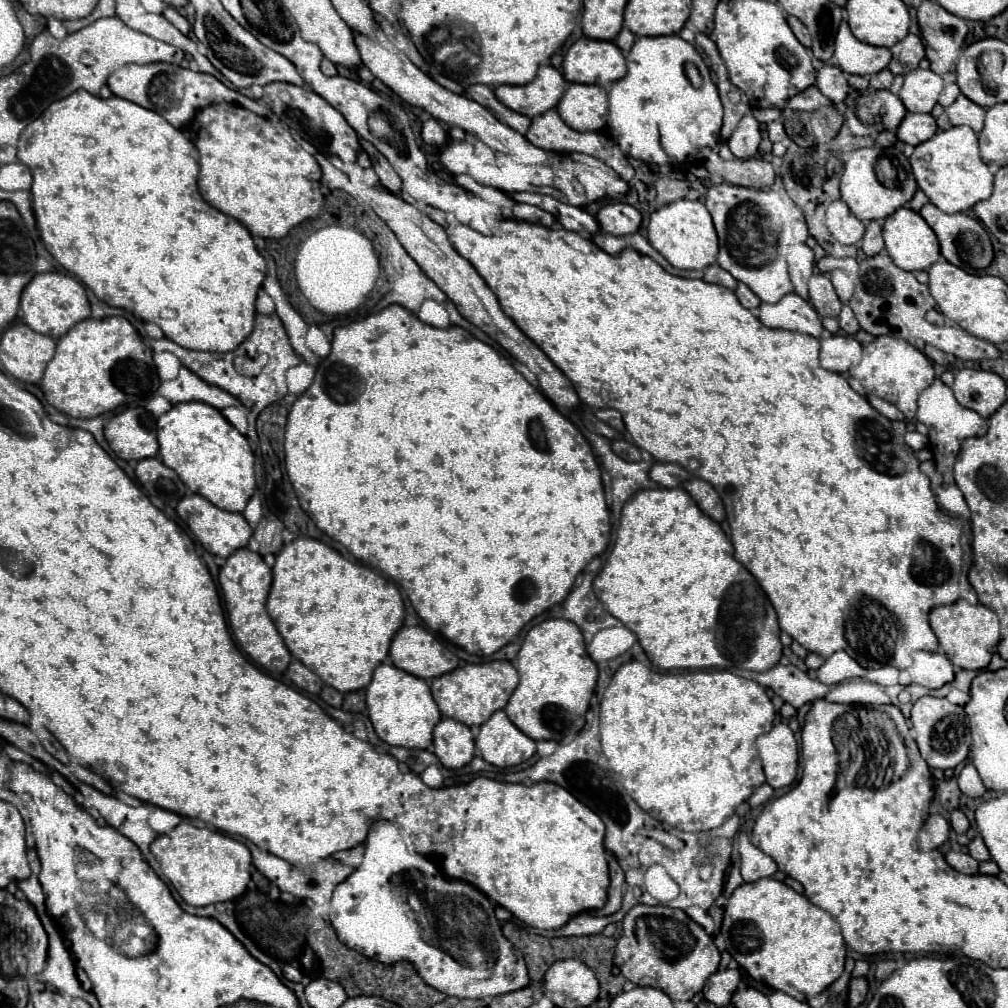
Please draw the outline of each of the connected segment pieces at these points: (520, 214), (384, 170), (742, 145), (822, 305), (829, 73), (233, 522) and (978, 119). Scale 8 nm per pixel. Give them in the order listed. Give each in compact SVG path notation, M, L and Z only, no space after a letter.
M517 203L517 205L515 205L513 217L519 219L519 221L529 221L529 223L547 225L547 227L553 227L553 225L557 223L551 213L539 209L539 207L533 207L533 205L525 205L525 203Z
M361 141L361 145L363 145L363 149L365 149L365 151L371 155L371 159L373 159L373 167L375 167L375 173L377 173L377 177L379 177L379 183L381 183L385 189L389 189L391 193L399 193L399 191L401 191L401 177L393 171L391 163L373 147L373 143Z
M747 111L743 115L743 119L739 121L737 129L733 131L733 135L729 137L727 143L729 143L731 153L739 159L747 159L757 153L757 147L761 143L761 129L751 111Z
M813 275L809 279L809 295L811 295L811 303L815 305L817 313L823 317L839 317L841 313L841 299L837 297L831 281L827 275Z
M823 65L817 71L817 89L829 97L833 103L839 103L845 99L847 91L849 91L849 83L847 83L847 73L841 71L837 65Z
M189 495L179 501L176 508L179 518L191 527L193 536L199 541L202 547L205 547L209 553L215 553L219 557L229 557L233 551L247 547L249 539L253 537L251 525L245 521L241 513L231 513L215 507L201 495Z
M959 95L955 103L947 107L947 115L951 125L967 125L975 133L979 133L985 119L985 107L969 101L965 95Z

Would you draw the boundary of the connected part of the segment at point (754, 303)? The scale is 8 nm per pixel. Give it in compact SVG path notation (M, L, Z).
M739 283L739 285L737 285L735 295L737 295L739 303L741 303L743 307L747 307L747 309L757 309L759 303L761 303L761 299L759 299L759 297L757 297L745 283Z

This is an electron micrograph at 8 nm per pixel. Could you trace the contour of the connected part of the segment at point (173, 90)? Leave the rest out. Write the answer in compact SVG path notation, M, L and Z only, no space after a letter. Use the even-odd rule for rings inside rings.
M151 63L151 65L123 65L117 71L111 73L109 77L109 87L113 91L113 95L133 101L145 109L153 109L155 113L163 115L173 127L183 129L193 115L211 105L211 103L233 103L237 101L237 105L263 115L263 117L271 117L271 109L263 103L263 101L255 101L251 97L245 97L243 93L227 87L225 83L221 83L219 79L215 79L213 75L207 73L195 73L191 69L183 69L179 65L169 65L169 63Z

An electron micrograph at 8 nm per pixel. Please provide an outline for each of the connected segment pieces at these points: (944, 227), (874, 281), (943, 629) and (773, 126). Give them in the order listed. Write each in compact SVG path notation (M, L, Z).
M927 203L919 213L929 223L929 227L935 231L939 245L941 245L941 255L949 263L953 263L965 271L981 271L993 263L993 259L995 259L993 245L991 245L987 231L981 227L979 219L969 217L967 213L943 213L933 203Z
M881 251L873 257L867 257L861 261L861 273L859 273L859 283L855 287L855 293L853 297L849 299L849 307L853 309L859 325L863 331L879 337L879 335L893 335L897 333L899 329L899 319L897 315L893 315L893 305L899 301L899 299L905 299L913 305L923 305L925 301L925 309L933 309L935 307L935 301L929 293L929 287L919 283L911 271L905 271L901 267L897 267L889 253L887 251Z
M955 601L951 605L939 605L931 611L931 627L939 639L941 649L951 659L955 667L983 671L991 663L991 655L995 653L1001 641L1001 623L993 609L983 603L971 605L969 601Z
M777 119L777 121L771 121L767 127L765 127L765 131L767 131L767 137L775 143L775 141L783 141L785 139L785 129L783 129L783 123Z

